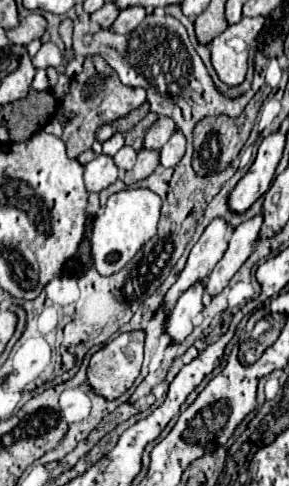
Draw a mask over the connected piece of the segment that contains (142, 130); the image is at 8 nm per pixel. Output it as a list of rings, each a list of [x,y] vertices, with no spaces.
[[[148,112],[128,134],[126,134],[126,144],[128,146],[132,146],[136,152],[138,150],[142,150],[142,146],[144,146],[144,136],[146,136],[146,130],[154,124],[158,120],[158,116],[154,114],[154,112]]]

